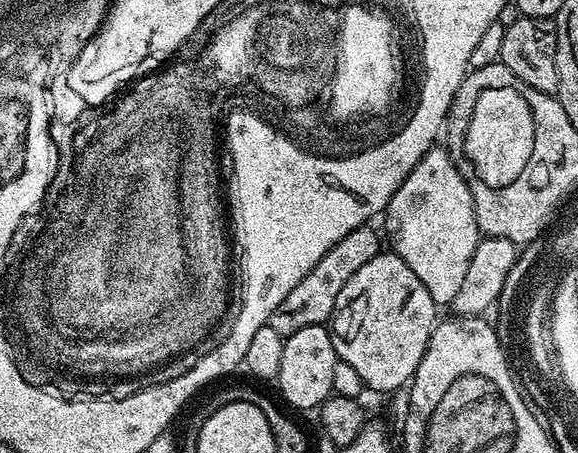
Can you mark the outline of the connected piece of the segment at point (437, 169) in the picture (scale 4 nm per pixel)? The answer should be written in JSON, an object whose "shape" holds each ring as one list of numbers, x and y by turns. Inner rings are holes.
{"shape":[[433,148,418,160,418,164,406,176,404,183,394,192,388,201,388,209,382,221,386,229,392,233,391,249,426,284,426,292,438,304,451,304,454,296,458,296,458,288,466,277,466,268,470,268,470,256,474,256,474,248,481,240,480,229,476,223,476,205,470,196,468,181,460,173,459,165,454,161,453,155,447,149]]}

